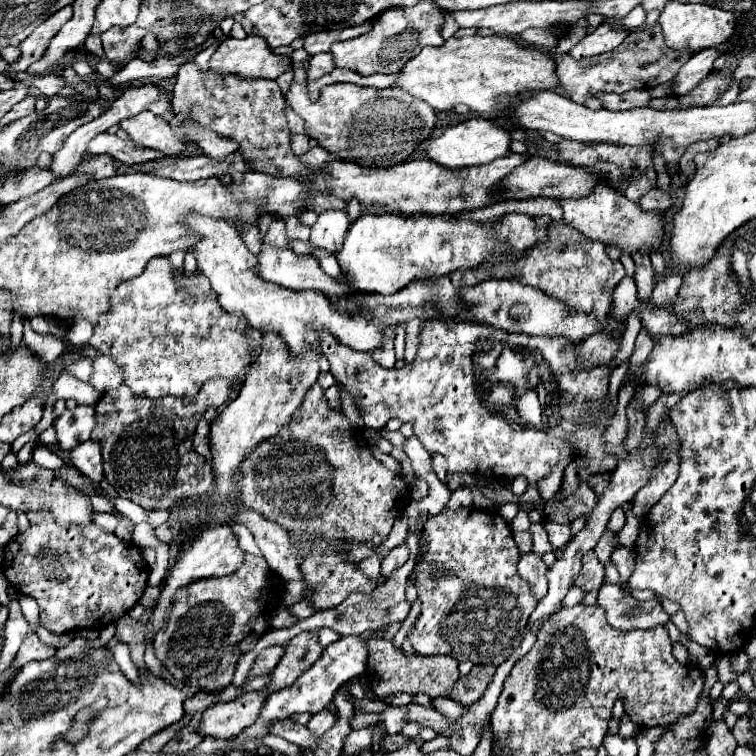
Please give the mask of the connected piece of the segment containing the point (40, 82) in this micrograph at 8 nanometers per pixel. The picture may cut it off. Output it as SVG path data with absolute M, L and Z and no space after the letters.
M51 73L51 75L41 75L41 77L31 77L31 87L45 95L45 97L51 97L51 95L57 95L59 89L67 87L67 79L61 75L61 73Z

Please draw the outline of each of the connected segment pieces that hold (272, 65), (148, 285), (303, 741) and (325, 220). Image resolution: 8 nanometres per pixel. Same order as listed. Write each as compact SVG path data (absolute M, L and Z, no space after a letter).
M227 37L209 61L209 71L217 75L235 75L239 79L277 79L291 63L271 53L259 37Z
M155 257L155 261L149 261L139 277L127 279L115 287L115 293L111 293L111 311L107 317L103 317L103 321L99 321L99 325L95 325L89 343L103 355L111 355L111 359L125 371L125 383L135 395L155 401L167 395L195 395L203 383L213 377L237 377L251 361L259 357L261 339L261 331L253 329L241 317L227 313L219 305L207 279L199 275L187 279L183 271L171 271L165 257Z
M283 719L283 721L275 721L275 725L271 725L271 733L273 735L279 735L299 747L309 747L309 749L315 749L317 747L317 739L305 725L301 723L295 723L295 721L289 721L289 719Z
M323 211L323 213L319 213L315 225L311 227L309 240L315 247L337 253L343 245L343 237L345 237L349 223L351 223L351 219L347 217L347 213Z

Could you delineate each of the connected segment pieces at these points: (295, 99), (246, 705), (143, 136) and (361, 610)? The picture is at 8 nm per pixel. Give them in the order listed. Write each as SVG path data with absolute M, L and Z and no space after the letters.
M293 81L289 91L285 93L285 99L287 105L305 121L305 133L309 137L315 137L323 149L333 153L337 159L353 161L365 167L387 167L405 161L417 149L419 141L427 139L433 127L437 125L435 111L429 105L423 105L423 101L407 97L407 93L399 93L397 89L373 89L373 87L359 87L353 83L335 83L321 87L319 99L311 101L307 93L307 81L303 83Z
M251 691L235 701L229 703L217 703L203 711L203 717L199 721L199 733L201 737L213 737L213 739L231 739L239 729L245 729L255 721L255 713L263 707L263 693Z
M143 111L131 119L123 119L119 123L119 127L123 131L129 133L129 137L139 143L141 147L149 147L149 149L157 149L163 151L165 155L179 155L181 151L185 151L185 141L177 139L171 133L171 127L163 121L163 117L151 113L151 111Z
M411 529L409 531L409 535L405 539L405 543L409 547L409 559L407 559L407 563L403 567L395 569L395 573L391 573L391 577L383 585L377 585L373 593L355 593L353 591L353 593L347 595L347 599L343 603L339 603L333 609L317 611L313 617L303 619L303 621L295 623L289 629L274 629L275 631L266 633L266 636L260 638L251 651L240 657L235 667L232 684L236 687L244 684L258 653L261 653L263 649L276 644L284 645L293 638L293 635L297 635L301 631L317 631L321 627L329 627L329 629L337 631L339 635L359 635L359 633L365 633L365 631L375 631L375 629L379 629L379 627L383 627L387 623L393 623L393 621L403 621L407 617L409 609L411 609L409 603L407 603L407 599L405 599L405 585L407 585L407 575L411 573L411 569L415 565L415 555L419 551L419 537L421 537L421 533L417 533L417 529Z

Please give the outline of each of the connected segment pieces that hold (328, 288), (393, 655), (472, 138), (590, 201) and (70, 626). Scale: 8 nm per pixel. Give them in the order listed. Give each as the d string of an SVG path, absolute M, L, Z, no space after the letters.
M263 243L261 245L261 253L257 255L257 265L253 267L253 271L271 281L271 283L277 283L281 287L287 287L287 289L295 289L295 291L305 291L305 289L317 289L321 293L327 293L327 297L331 297L333 301L341 301L341 297L345 297L347 293L355 293L353 289L349 289L345 277L341 281L337 279L331 279L327 273L323 273L323 269L319 267L317 259L311 257L311 255L295 255L291 249L279 249L271 243Z
M371 639L367 643L369 657L367 657L367 669L365 677L367 683L371 685L371 691L379 697L385 699L395 693L425 693L429 697L449 697L457 679L459 679L459 669L457 661L453 657L405 657L401 649L393 647L393 641L385 639Z
M475 117L475 119L467 119L461 121L457 125L449 125L443 135L429 139L429 147L425 151L425 159L447 167L447 169L463 169L463 167L471 167L471 165L481 165L481 163L491 163L497 157L505 157L509 153L509 131L505 127L495 125L489 119L483 117Z
M597 183L595 189L579 199L559 199L559 205L563 209L563 221L565 225L577 229L587 239L601 241L605 245L615 245L627 253L643 251L651 253L659 247L663 239L663 221L659 213L655 211L643 211L637 203L629 201L625 195L621 195L617 189Z
M27 511L27 519L31 527L5 545L1 571L15 589L39 603L43 627L53 633L103 629L139 601L147 587L149 565L137 545L103 533L93 523L59 527L51 511Z

